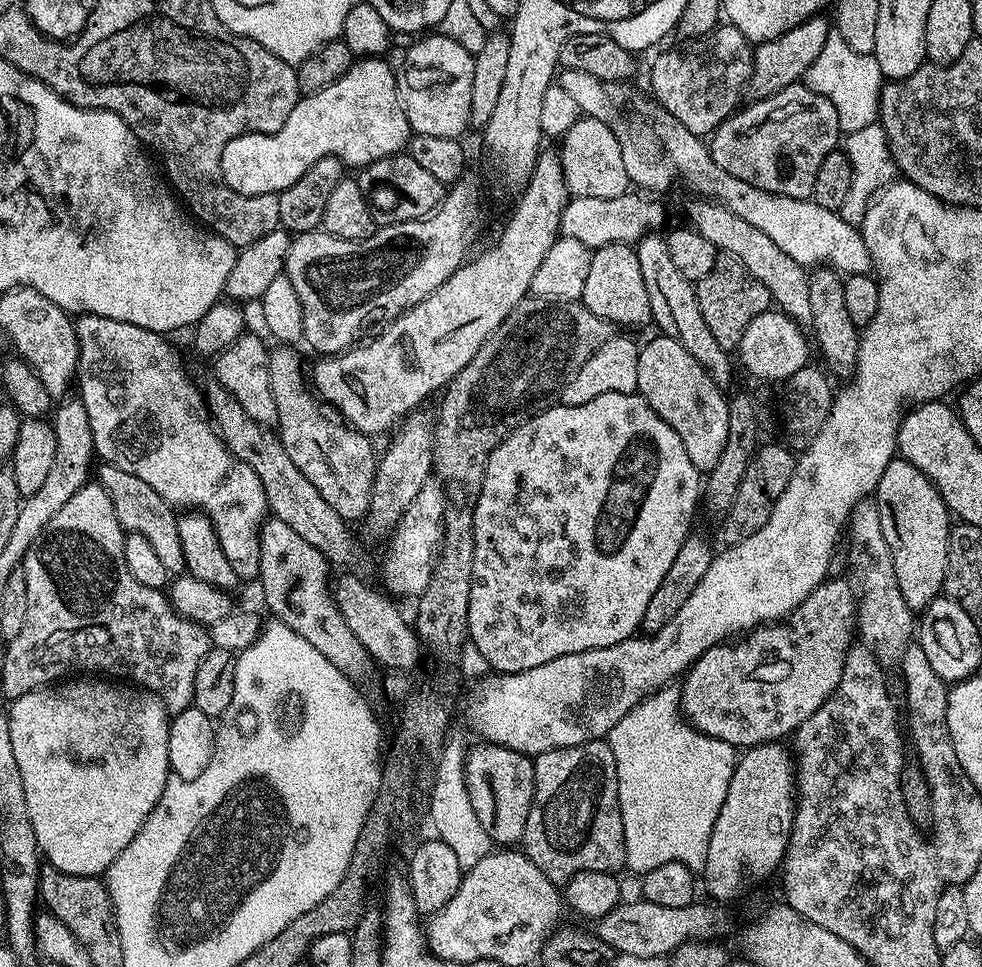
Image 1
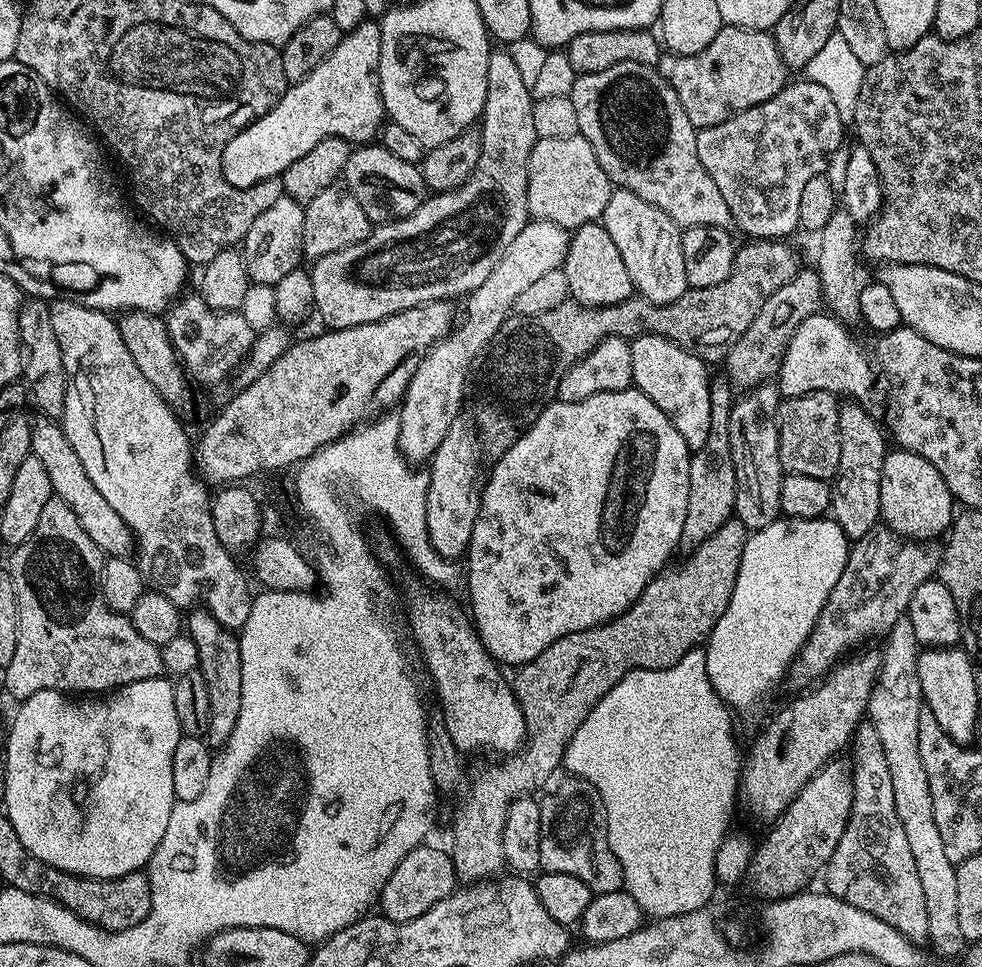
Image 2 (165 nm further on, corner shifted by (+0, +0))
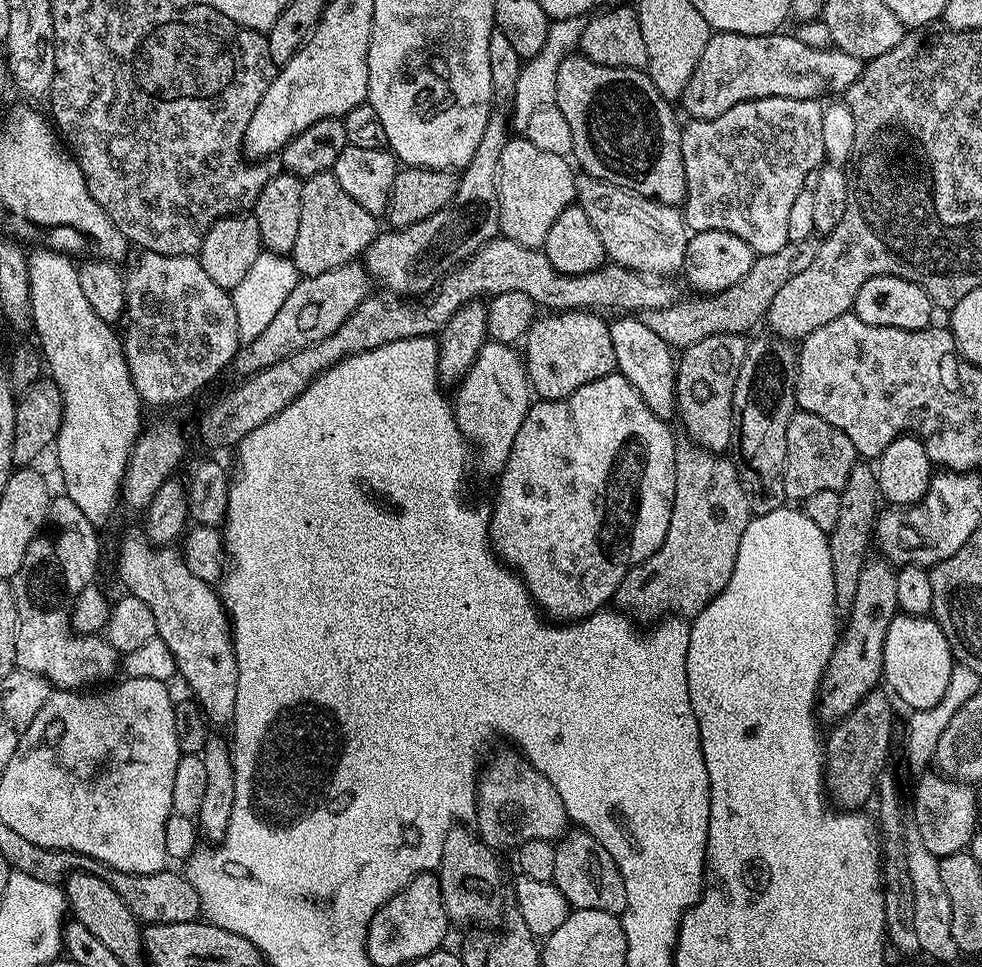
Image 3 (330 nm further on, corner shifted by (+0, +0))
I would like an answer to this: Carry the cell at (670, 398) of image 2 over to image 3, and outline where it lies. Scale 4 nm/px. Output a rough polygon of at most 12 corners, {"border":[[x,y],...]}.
{"border":[[636,314],[609,323],[616,372],[659,420],[677,415],[677,357]]}

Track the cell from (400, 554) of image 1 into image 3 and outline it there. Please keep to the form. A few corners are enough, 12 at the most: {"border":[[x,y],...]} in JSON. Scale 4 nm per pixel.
{"border":[[488,340],[457,388],[454,411],[499,477],[530,407],[513,345]]}

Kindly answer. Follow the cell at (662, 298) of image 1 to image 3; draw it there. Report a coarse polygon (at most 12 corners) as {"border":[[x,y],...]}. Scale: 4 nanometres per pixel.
{"border":[[587,174],[575,203],[611,263],[652,278],[683,269],[679,207]]}

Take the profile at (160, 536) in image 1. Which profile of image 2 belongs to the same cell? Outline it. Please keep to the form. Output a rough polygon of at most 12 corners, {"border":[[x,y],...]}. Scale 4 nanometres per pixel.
{"border":[[32,420],[32,455],[55,499],[107,557],[129,557],[126,522],[90,482],[63,427]]}

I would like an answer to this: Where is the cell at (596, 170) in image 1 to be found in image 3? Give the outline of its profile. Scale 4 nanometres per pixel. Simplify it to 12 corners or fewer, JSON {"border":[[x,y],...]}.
{"border":[[510,138],[500,152],[499,235],[543,249],[576,199],[565,157]]}

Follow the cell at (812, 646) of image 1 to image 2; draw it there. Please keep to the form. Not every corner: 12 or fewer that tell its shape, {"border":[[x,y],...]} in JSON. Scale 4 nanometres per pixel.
{"border":[[866,530],[791,679],[819,681],[907,613],[939,543]]}

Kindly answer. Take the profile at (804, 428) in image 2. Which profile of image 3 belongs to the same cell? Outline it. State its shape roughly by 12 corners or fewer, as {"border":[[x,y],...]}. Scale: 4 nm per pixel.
{"border":[[798,410],[788,420],[783,490],[803,502],[840,491],[850,438]]}

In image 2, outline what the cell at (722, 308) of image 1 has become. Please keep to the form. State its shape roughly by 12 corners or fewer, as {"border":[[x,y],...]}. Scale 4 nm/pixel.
{"border":[[740,244],[718,286],[669,304],[565,302],[502,322],[470,373],[494,462],[594,346],[661,336],[723,361],[798,270]]}

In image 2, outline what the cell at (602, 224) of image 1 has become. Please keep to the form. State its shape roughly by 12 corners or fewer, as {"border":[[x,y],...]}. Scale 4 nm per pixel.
{"border":[[529,219],[398,405],[409,465],[461,419],[473,364],[569,229]]}

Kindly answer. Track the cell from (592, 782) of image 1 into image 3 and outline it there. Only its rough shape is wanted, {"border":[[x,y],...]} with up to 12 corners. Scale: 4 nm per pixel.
{"border":[[589,832],[556,844],[552,883],[573,909],[627,913],[626,882]]}

